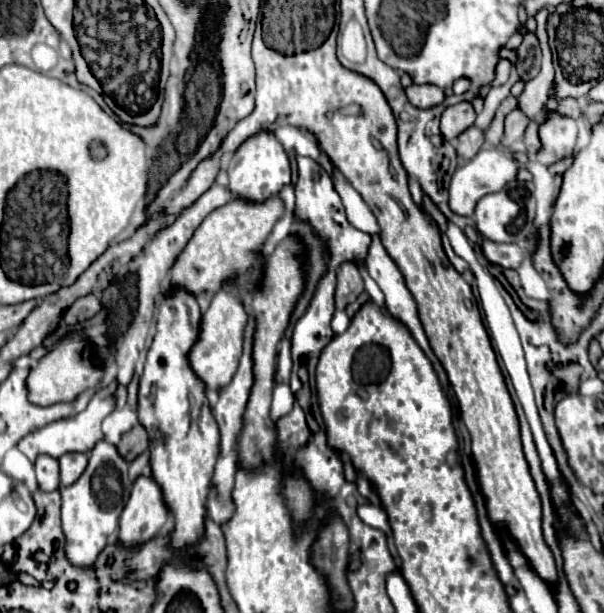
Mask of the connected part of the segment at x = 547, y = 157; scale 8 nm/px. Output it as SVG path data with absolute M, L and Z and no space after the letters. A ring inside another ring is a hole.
M543 109L539 137L543 149L537 153L537 159L551 165L573 153L577 141L577 123L573 119L561 117L559 113L549 113L547 109Z

